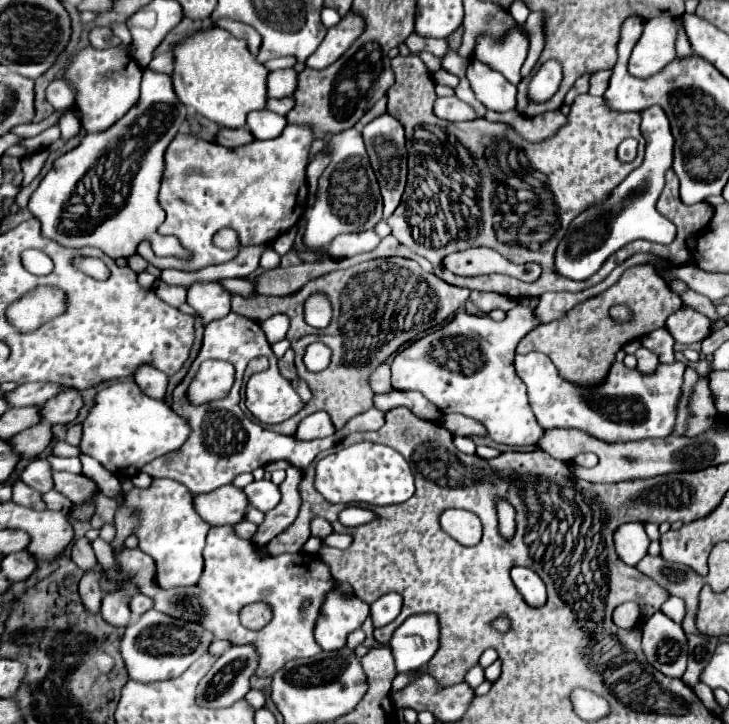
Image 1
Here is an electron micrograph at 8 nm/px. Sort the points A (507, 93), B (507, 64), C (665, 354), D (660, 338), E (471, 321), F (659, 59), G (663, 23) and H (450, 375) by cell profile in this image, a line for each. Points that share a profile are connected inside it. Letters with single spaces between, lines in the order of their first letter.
A
B
C D
E H
F G

